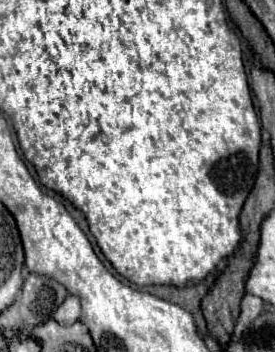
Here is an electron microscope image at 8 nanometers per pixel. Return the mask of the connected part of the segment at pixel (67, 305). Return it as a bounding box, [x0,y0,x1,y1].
[54,296,80,326]

